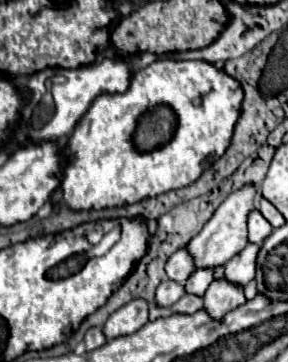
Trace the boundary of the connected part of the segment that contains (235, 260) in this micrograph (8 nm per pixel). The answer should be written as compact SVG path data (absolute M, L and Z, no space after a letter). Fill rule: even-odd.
M248 243L238 255L234 255L228 263L226 263L226 279L234 281L234 283L242 283L248 285L248 281L256 275L256 257L258 257L260 245L256 243Z

